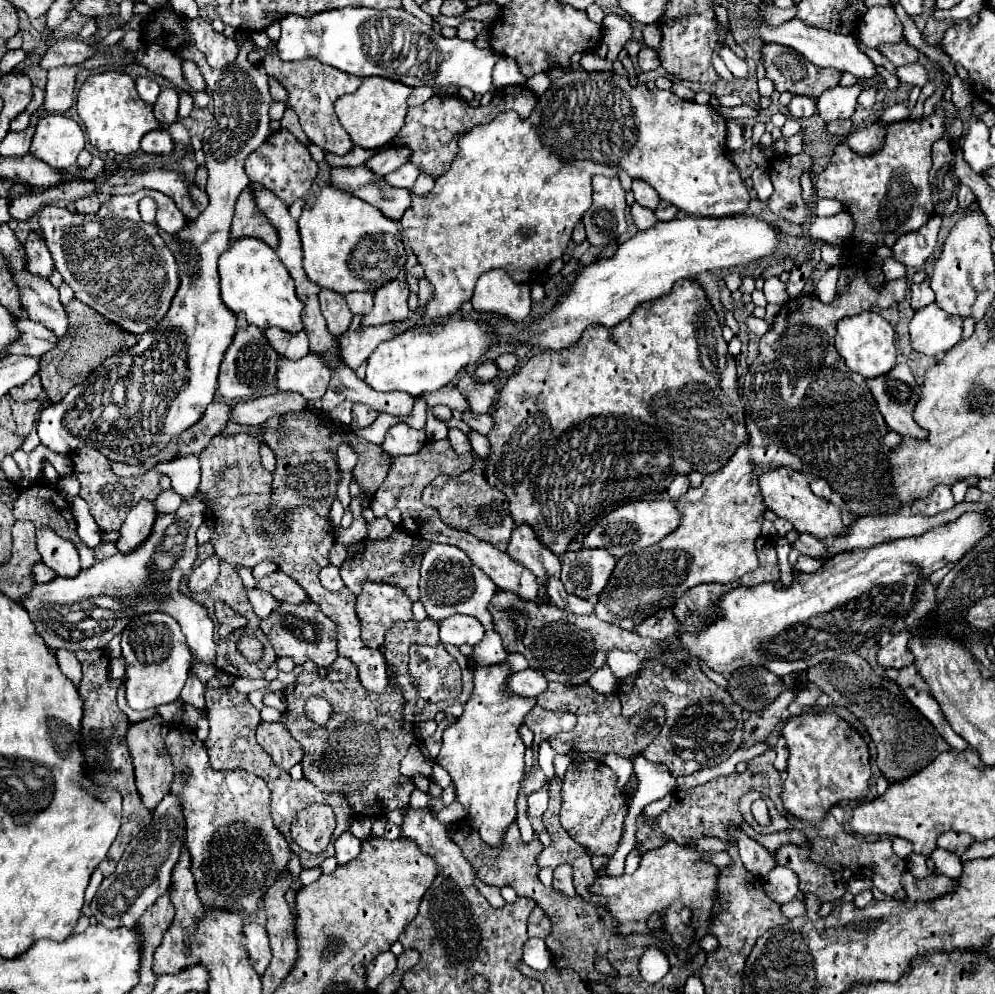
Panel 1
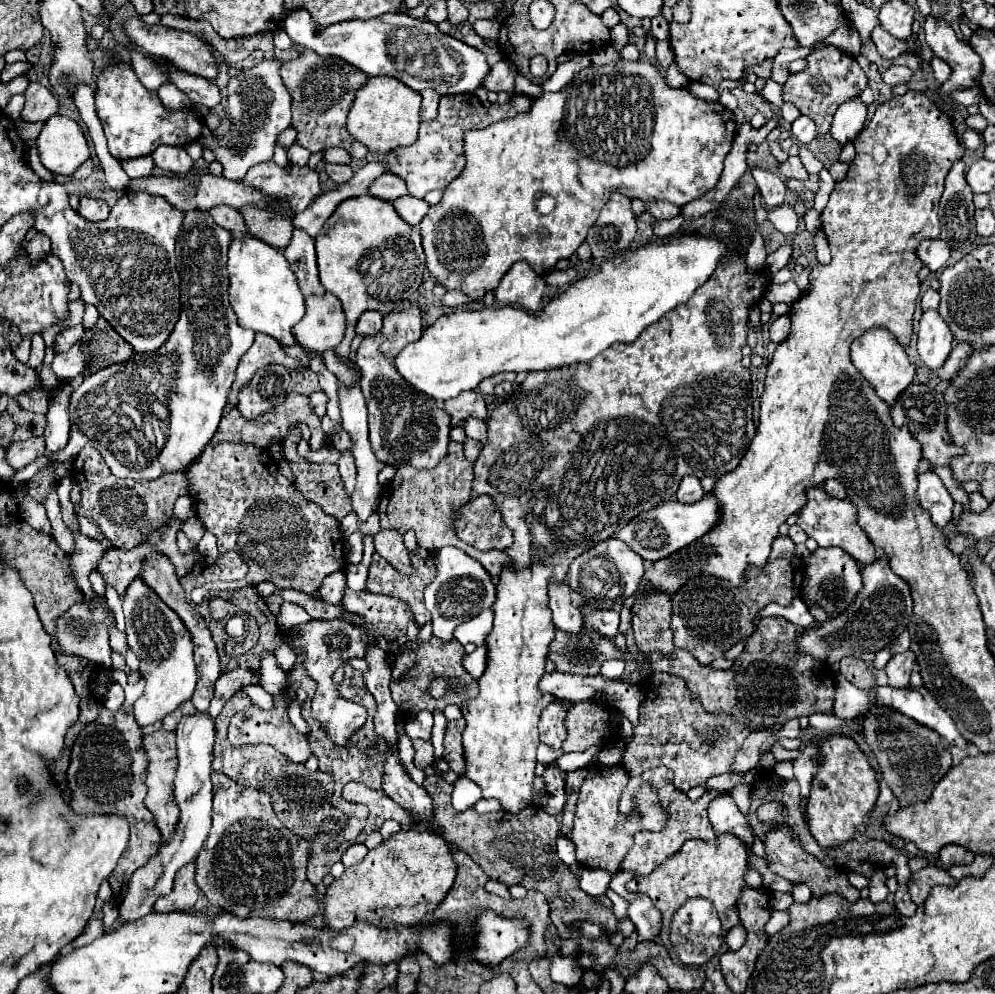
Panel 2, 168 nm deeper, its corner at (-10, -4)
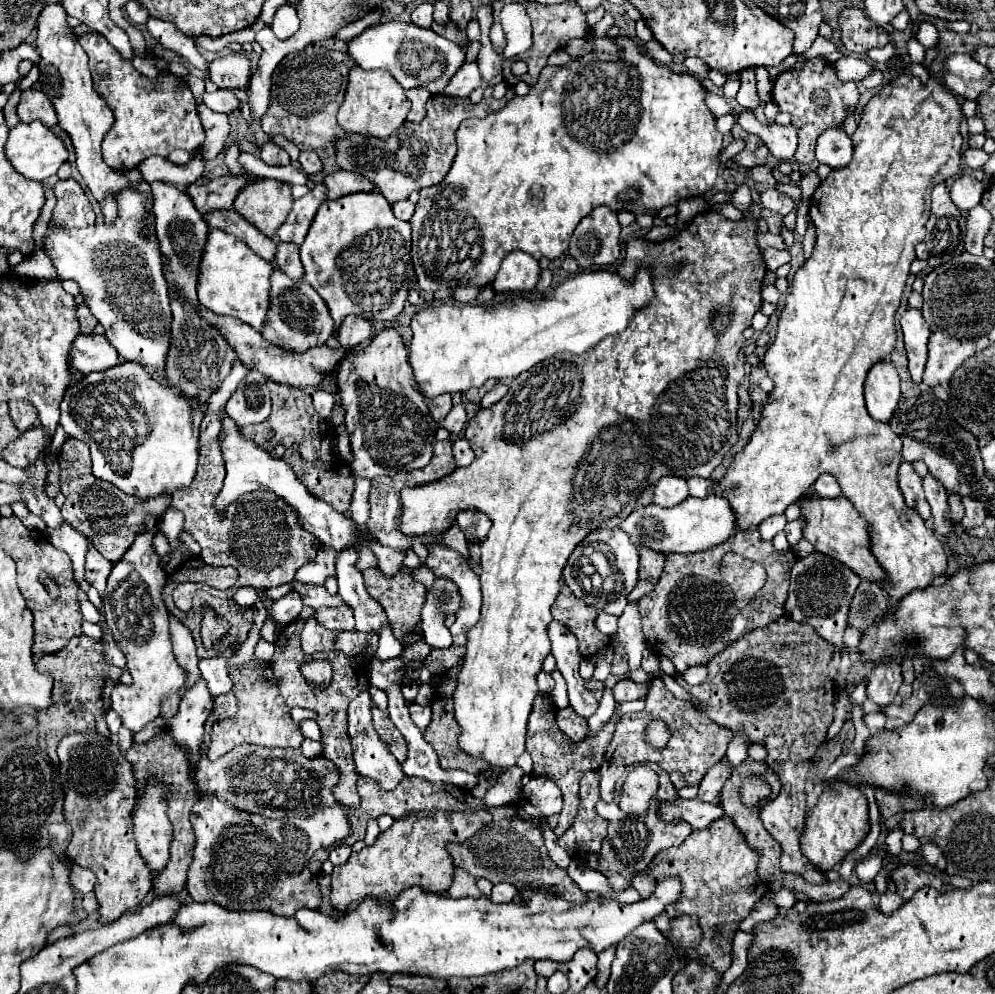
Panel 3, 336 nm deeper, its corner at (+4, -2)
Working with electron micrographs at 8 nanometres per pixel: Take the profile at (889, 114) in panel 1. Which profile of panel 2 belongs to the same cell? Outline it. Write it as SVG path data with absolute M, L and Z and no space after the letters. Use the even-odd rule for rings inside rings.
M927 16L925 24L925 40L935 56L943 58L951 68L951 78L939 88L939 98L947 98L957 88L971 88L979 84L979 56L971 50L969 44L959 40L949 24L945 24L941 18Z

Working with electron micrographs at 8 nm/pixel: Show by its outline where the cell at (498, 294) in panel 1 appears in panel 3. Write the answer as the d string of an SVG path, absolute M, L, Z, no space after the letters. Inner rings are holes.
M511 252L505 256L493 288L499 292L529 292L539 280L539 262L525 252Z

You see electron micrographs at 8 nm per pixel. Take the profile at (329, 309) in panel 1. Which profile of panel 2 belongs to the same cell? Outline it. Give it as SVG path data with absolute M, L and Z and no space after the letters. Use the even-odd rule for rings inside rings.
M327 292L325 296L307 296L305 306L307 312L303 320L293 328L297 342L307 350L317 352L339 346L347 330L343 304Z

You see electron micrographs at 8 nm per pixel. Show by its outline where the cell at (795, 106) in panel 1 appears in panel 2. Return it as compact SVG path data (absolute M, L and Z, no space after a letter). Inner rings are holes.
M799 116L795 122L793 122L793 128L791 128L791 134L801 142L801 144L809 144L813 138L815 138L815 122L809 118L809 116Z

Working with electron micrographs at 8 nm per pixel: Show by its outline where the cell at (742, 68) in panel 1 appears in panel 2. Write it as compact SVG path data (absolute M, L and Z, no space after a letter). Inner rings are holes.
M767 80L767 82L765 82L761 96L763 96L767 102L771 102L775 108L781 108L781 104L783 104L781 84L777 84L777 82L773 82L773 80Z

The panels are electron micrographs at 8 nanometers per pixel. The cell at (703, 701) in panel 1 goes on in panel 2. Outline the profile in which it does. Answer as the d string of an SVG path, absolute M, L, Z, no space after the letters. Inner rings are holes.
M655 672L641 686L645 698L639 708L639 726L633 730L635 736L623 754L623 768L629 776L637 776L653 766L667 766L675 774L675 788L687 792L693 786L705 786L711 776L729 772L735 752L749 734L741 720L725 712L707 712L677 674Z

